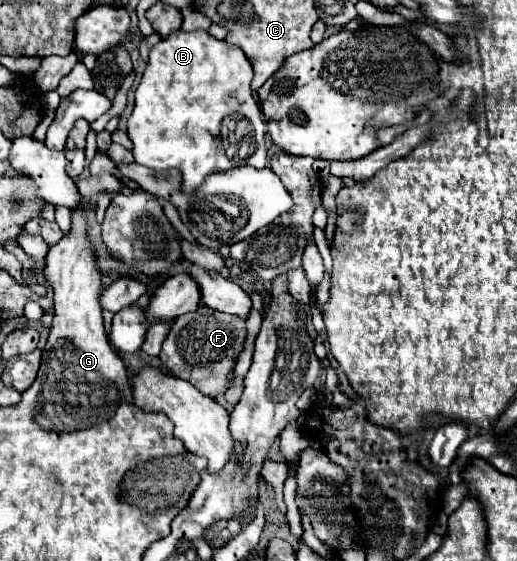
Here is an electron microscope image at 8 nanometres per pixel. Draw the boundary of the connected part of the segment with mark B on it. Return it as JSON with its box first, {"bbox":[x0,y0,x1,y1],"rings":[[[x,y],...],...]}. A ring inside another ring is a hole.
{"bbox":[127,30,265,192],"rings":[[[175,30],[171,36],[155,44],[149,52],[141,84],[135,90],[133,114],[127,120],[127,134],[133,142],[135,162],[151,170],[181,170],[185,192],[193,192],[201,186],[205,176],[211,172],[223,172],[243,164],[265,168],[265,120],[261,120],[259,104],[251,92],[251,76],[253,72],[245,52],[241,48],[231,48],[225,40],[213,38],[207,30]]]}

